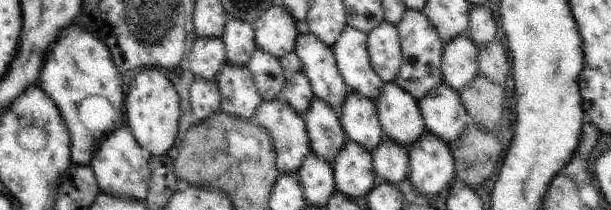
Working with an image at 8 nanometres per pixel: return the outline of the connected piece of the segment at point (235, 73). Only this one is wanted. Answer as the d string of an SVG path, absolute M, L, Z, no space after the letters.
M224 64L216 75L221 101L221 111L236 117L251 119L263 102L254 85L254 77L247 65Z

